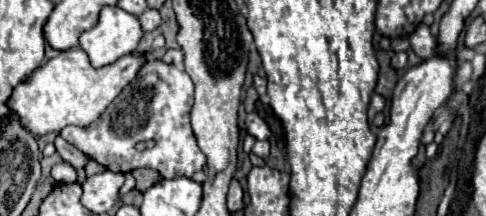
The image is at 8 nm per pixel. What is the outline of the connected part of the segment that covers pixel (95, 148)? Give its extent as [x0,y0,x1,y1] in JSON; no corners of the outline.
[60,60,206,178]

